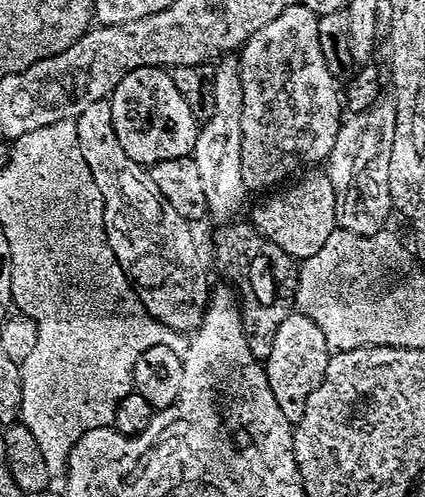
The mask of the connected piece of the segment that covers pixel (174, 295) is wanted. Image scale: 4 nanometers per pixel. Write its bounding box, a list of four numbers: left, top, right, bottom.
[75,100,211,330]

